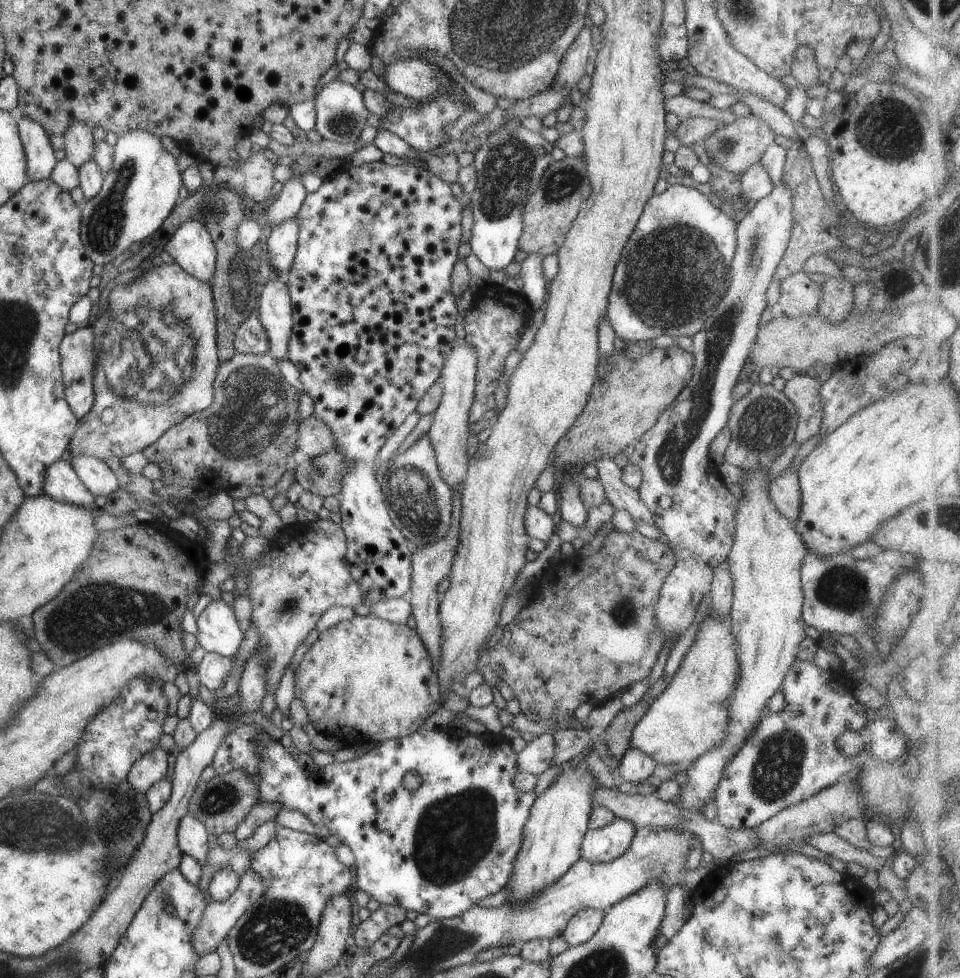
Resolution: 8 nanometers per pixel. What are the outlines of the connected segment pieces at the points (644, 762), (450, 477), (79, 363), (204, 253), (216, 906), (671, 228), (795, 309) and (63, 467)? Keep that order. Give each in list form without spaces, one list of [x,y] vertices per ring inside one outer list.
[[[629,747],[619,759],[617,772],[621,780],[637,784],[643,782],[654,771],[656,762],[638,748]]]
[[[455,340],[451,350],[445,357],[444,365],[438,380],[442,386],[437,408],[432,412],[433,420],[426,433],[428,441],[434,448],[437,466],[439,467],[440,477],[445,484],[453,490],[461,490],[465,473],[467,470],[467,448],[468,430],[468,410],[474,395],[474,382],[476,373],[476,354],[469,343],[458,344]]]
[[[101,305],[96,313],[96,317],[90,318],[90,323],[82,328],[76,328],[70,334],[63,335],[60,340],[58,351],[60,354],[60,369],[62,372],[62,383],[65,402],[69,405],[71,412],[78,419],[87,412],[90,412],[94,401],[94,386],[92,385],[93,371],[95,370],[96,358],[93,355],[93,333],[91,333],[91,322],[94,322],[103,312],[110,311],[106,305]]]
[[[188,220],[183,222],[162,246],[183,272],[210,283],[216,260],[216,248],[204,224]]]
[[[248,868],[238,878],[238,885],[231,893],[231,896],[228,896],[223,902],[215,902],[213,900],[207,902],[201,918],[192,932],[192,947],[198,958],[212,952],[216,947],[216,944],[226,936],[229,929],[234,925],[234,922],[239,916],[250,907],[250,904],[259,900],[259,898],[264,895],[265,891],[266,884],[262,881],[262,878],[255,871]]]
[[[668,185],[661,194],[652,194],[647,202],[644,204],[643,210],[634,224],[634,229],[627,237],[627,242],[623,245],[620,252],[619,260],[614,266],[614,273],[612,276],[612,283],[610,286],[610,293],[608,296],[606,306],[606,317],[610,327],[614,333],[628,342],[639,342],[639,340],[653,340],[653,338],[660,334],[667,334],[673,338],[678,336],[692,337],[702,326],[703,323],[711,316],[711,312],[716,304],[723,298],[730,285],[730,262],[736,247],[736,223],[733,219],[728,218],[723,212],[715,208],[709,203],[707,196],[699,191],[696,191],[689,186]]]
[[[802,270],[782,278],[779,308],[786,317],[796,319],[803,315],[817,314],[817,305],[821,298],[820,286],[816,285]]]
[[[62,459],[50,464],[45,471],[43,493],[57,502],[96,511],[96,499],[79,480],[73,467]]]

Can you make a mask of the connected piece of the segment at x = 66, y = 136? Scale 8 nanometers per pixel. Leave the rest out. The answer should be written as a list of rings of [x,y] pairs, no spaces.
[[[72,122],[65,133],[62,134],[64,140],[64,158],[76,167],[82,162],[91,158],[93,152],[93,137],[91,130],[85,123]]]

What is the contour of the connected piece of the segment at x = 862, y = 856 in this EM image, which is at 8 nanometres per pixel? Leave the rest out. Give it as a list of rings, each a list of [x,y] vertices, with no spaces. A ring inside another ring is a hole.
[[[833,831],[828,833],[817,833],[805,837],[804,842],[809,846],[815,847],[819,852],[825,852],[829,856],[833,856],[842,860],[844,863],[855,862],[859,866],[863,866],[866,871],[878,872],[888,860],[881,857],[874,857],[868,851],[855,848],[847,842],[843,842]]]

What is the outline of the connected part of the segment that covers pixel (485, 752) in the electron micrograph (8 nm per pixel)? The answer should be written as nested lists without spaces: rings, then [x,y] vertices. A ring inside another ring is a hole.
[[[258,726],[258,751],[262,756],[258,771],[260,772],[260,781],[258,782],[258,796],[261,800],[280,802],[285,809],[297,810],[313,824],[325,825],[331,835],[336,836],[342,844],[347,845],[353,856],[353,882],[352,890],[361,889],[370,898],[379,902],[380,905],[399,905],[403,910],[411,910],[417,914],[427,914],[431,919],[453,918],[465,912],[471,905],[475,905],[479,899],[484,896],[496,893],[500,887],[505,886],[508,876],[511,874],[516,852],[519,850],[522,841],[522,828],[530,813],[531,805],[536,795],[530,793],[522,793],[515,790],[512,785],[515,773],[518,770],[516,765],[516,754],[511,749],[509,740],[497,733],[481,733],[474,736],[467,733],[459,726],[435,727],[431,730],[415,731],[413,734],[399,737],[396,739],[385,739],[383,744],[379,744],[377,748],[371,749],[360,758],[334,762],[319,768],[317,772],[310,772],[307,768],[301,768],[293,757],[287,753],[278,741],[272,741],[265,736],[265,732]],[[413,770],[421,778],[420,786],[414,792],[408,792],[401,785],[401,777],[405,772]]]

